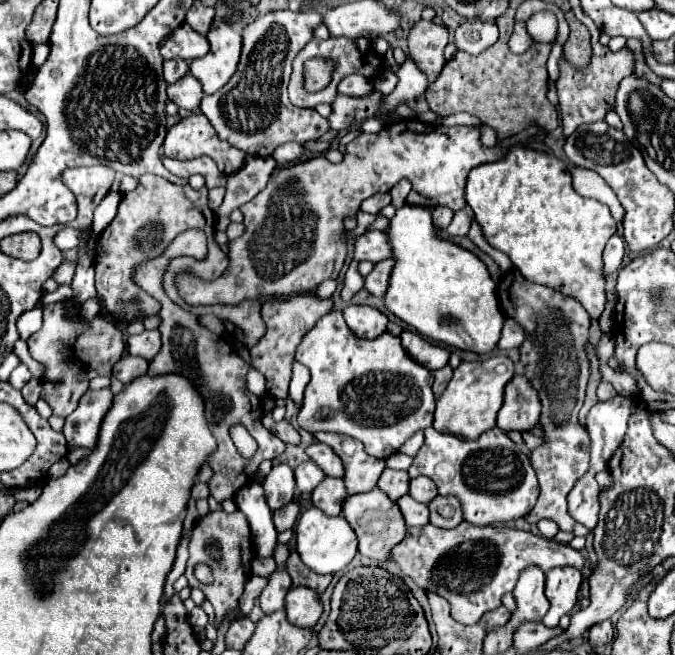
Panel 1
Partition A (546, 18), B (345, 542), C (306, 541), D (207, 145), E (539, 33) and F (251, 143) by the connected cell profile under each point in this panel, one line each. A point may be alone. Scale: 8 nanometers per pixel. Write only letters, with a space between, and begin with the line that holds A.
A E
B C
D
F

